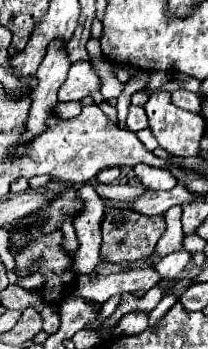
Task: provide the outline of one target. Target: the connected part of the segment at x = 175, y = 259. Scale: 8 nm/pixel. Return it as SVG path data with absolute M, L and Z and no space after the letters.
M179 250L179 252L173 252L173 254L165 256L165 258L155 266L155 270L161 274L161 278L171 280L171 278L177 278L177 276L185 270L185 266L187 266L189 260L191 260L191 254L189 254L187 250Z

